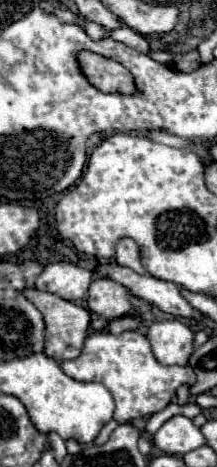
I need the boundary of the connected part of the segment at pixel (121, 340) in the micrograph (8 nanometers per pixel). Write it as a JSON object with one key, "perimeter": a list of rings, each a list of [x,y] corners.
{"perimeter":[[[127,330],[121,334],[109,334],[109,332],[93,332],[85,338],[83,350],[79,358],[61,362],[61,368],[67,376],[79,382],[101,382],[115,400],[115,420],[119,424],[127,424],[133,420],[149,418],[155,412],[161,412],[171,398],[175,396],[175,390],[181,384],[195,384],[195,372],[191,366],[163,366],[155,360],[151,354],[151,346],[143,332],[139,330]]]}

